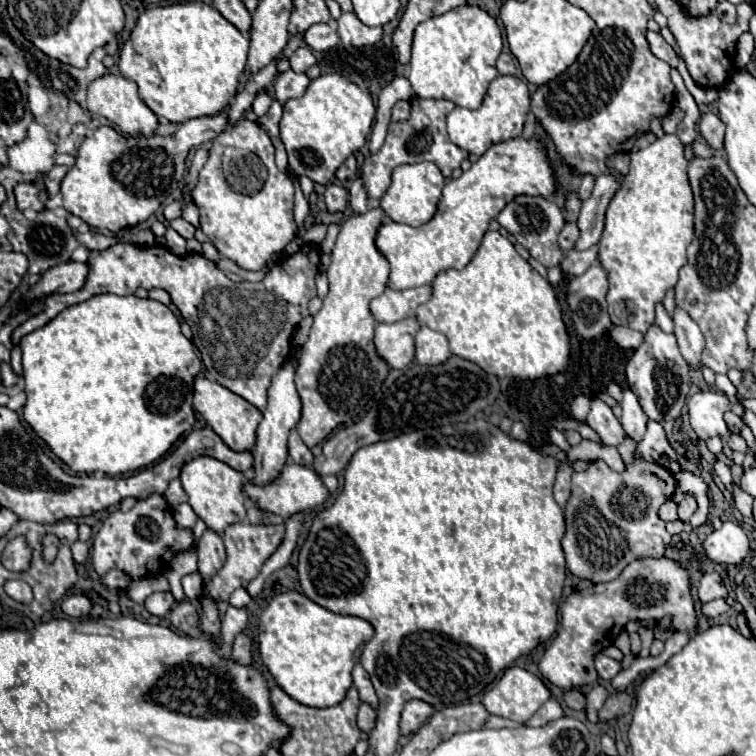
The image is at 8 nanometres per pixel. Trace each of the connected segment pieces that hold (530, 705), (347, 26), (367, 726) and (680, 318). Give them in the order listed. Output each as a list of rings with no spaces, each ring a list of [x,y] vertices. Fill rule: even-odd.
[[[511,666],[485,694],[483,704],[491,714],[527,722],[551,698],[545,682],[525,668]]]
[[[343,12],[341,18],[337,20],[339,24],[339,36],[344,48],[363,48],[371,46],[381,40],[383,28],[369,28],[365,26],[355,12]]]
[[[363,702],[361,708],[359,708],[359,714],[357,714],[359,730],[361,730],[363,734],[367,734],[367,732],[371,732],[371,730],[375,728],[375,722],[377,722],[377,712]]]
[[[679,306],[673,312],[673,322],[675,322],[675,338],[681,348],[681,354],[685,356],[685,360],[689,362],[691,368],[699,368],[701,366],[701,350],[705,346],[699,326]]]

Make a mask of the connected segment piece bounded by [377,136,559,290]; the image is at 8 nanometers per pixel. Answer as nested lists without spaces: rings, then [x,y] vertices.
[[[511,138],[493,144],[477,162],[471,164],[469,170],[465,170],[457,180],[449,180],[443,188],[443,198],[437,208],[437,214],[433,216],[431,222],[419,228],[411,228],[407,224],[397,224],[387,220],[379,232],[377,232],[377,246],[383,252],[383,256],[391,264],[391,274],[389,274],[389,286],[393,290],[403,290],[403,288],[413,288],[413,286],[423,286],[431,284],[441,270],[449,268],[465,268],[469,260],[475,256],[483,234],[489,228],[489,222],[497,218],[497,214],[509,204],[513,198],[527,194],[527,196],[543,196],[543,198],[553,198],[557,194],[557,178],[553,172],[553,166],[547,160],[547,148],[541,144],[537,138]]]

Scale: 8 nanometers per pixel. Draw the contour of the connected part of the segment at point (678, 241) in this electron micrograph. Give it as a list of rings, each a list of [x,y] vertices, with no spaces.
[[[665,134],[643,150],[631,152],[629,174],[613,196],[605,230],[599,242],[599,260],[609,276],[609,316],[613,324],[645,332],[655,322],[655,302],[663,300],[667,288],[677,284],[679,270],[687,264],[687,246],[693,238],[693,192],[687,178],[685,146],[675,134]]]

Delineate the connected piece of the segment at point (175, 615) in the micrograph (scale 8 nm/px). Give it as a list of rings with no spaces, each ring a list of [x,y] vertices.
[[[189,600],[177,602],[171,610],[171,622],[183,634],[195,636],[199,632],[199,612],[197,612],[195,604],[191,604]]]

